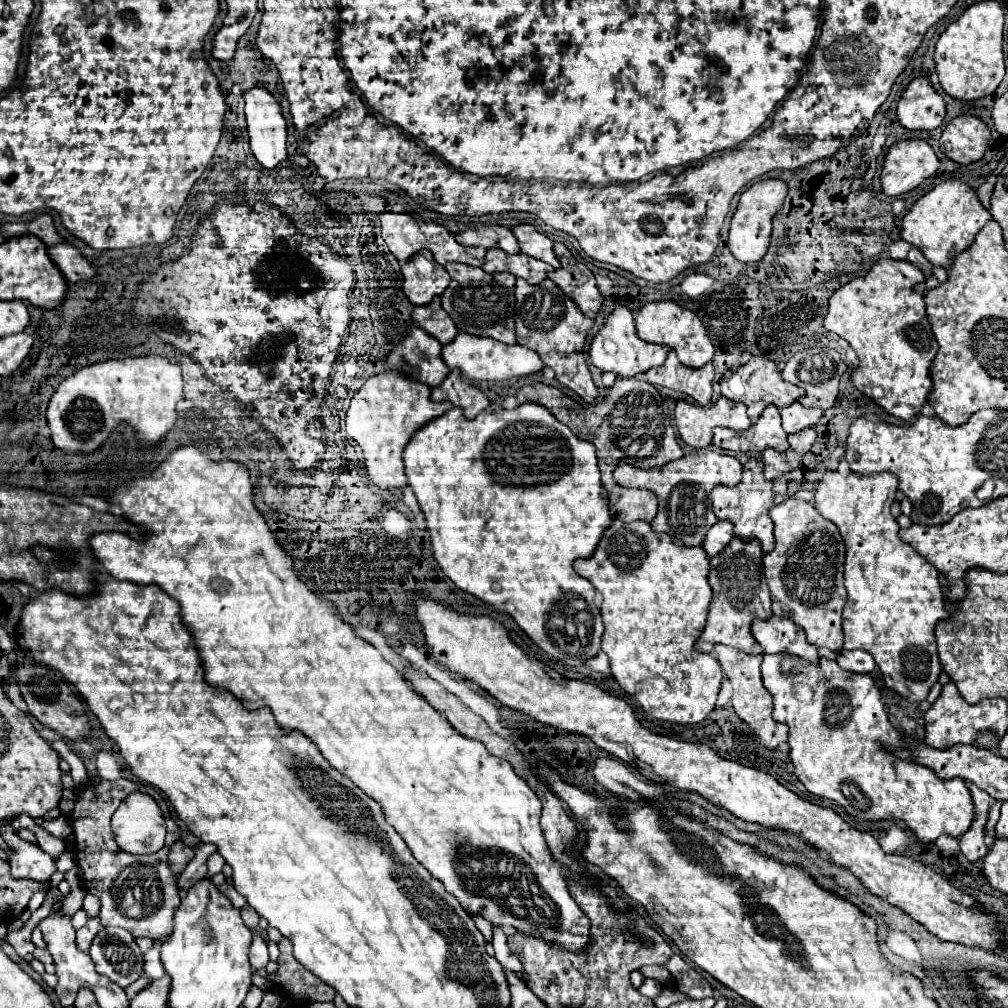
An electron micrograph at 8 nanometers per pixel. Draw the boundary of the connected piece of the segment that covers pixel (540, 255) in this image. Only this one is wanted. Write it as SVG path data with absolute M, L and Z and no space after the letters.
M530 223L514 225L512 233L518 239L522 253L526 253L530 257L536 257L540 261L546 261L548 265L552 265L556 269L560 267L560 261L556 259L556 255L552 251L552 239L546 237L546 235L542 235L542 233L538 233L534 229L534 225L530 225Z

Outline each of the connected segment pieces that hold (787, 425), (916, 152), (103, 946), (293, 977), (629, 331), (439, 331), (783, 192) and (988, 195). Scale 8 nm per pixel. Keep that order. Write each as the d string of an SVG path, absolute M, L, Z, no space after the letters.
M794 401L792 405L780 409L780 413L782 413L782 427L788 433L796 433L804 427L816 425L824 411L822 409L808 409L808 407L802 407L798 401Z
M906 139L894 143L882 167L882 191L888 197L898 197L918 187L938 169L938 157L924 139Z
M104 927L92 941L90 957L96 971L118 983L122 989L144 973L144 955L134 937L120 927Z
M282 939L280 943L280 957L278 957L278 975L268 977L272 979L280 989L288 991L296 1001L300 1001L304 995L310 1001L332 1001L336 991L330 985L324 985L320 977L314 973L308 973L292 955L292 943L288 939Z
M616 305L614 311L606 317L604 325L598 329L598 333L594 333L588 355L590 355L590 361L600 371L612 371L618 377L634 377L638 373L648 371L650 367L662 365L668 351L670 349L666 345L656 345L656 343L648 343L648 341L640 339L634 329L634 315L632 315L630 307Z
M434 297L432 303L428 303L428 305L414 307L412 321L418 327L422 327L426 333L430 333L432 337L436 337L442 345L450 343L456 337L456 333L458 333L456 325L448 317L448 313L442 309L440 297Z
M762 179L756 181L748 191L742 193L738 209L730 223L730 251L738 261L744 263L756 263L760 261L770 245L770 233L772 233L772 219L782 209L784 199L788 195L788 183L782 179Z
M986 181L984 185L978 187L978 197L980 197L980 203L990 209L990 199L992 199L992 189L994 189L994 183L992 181Z

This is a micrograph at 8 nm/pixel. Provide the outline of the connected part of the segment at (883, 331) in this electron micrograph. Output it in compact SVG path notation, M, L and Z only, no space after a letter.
M880 259L864 277L854 277L832 293L824 317L824 327L844 337L860 359L852 383L902 421L920 413L932 389L928 369L938 351L926 317L924 295L914 291L914 285L924 283L924 279L924 273L910 261Z

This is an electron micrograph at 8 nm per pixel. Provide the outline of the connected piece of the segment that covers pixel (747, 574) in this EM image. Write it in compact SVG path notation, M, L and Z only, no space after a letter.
M734 537L730 545L726 545L716 557L710 559L710 587L714 591L714 599L710 603L706 627L702 635L696 641L696 649L710 653L716 643L736 647L744 653L762 653L760 645L750 633L750 625L754 619L768 619L772 617L770 609L770 593L768 585L764 581L762 571L762 549L756 545L756 541L744 541L740 537Z

